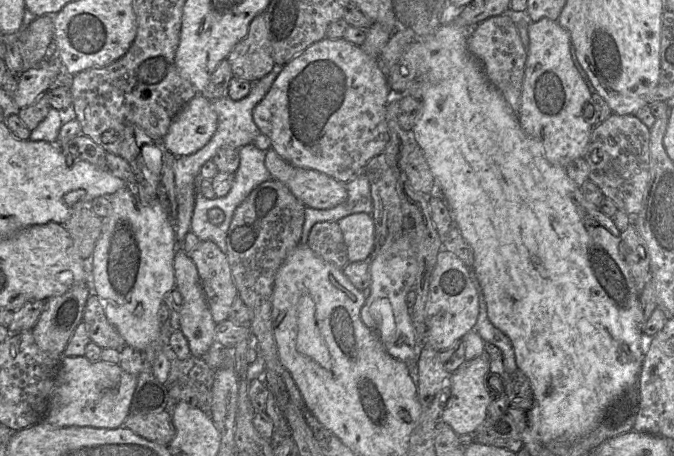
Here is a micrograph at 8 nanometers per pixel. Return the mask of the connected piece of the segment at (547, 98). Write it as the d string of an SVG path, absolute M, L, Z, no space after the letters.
M510 8L504 14L511 17L517 26L525 26L529 36L520 110L518 113L520 126L528 137L540 142L544 156L551 165L565 168L571 161L584 157L593 129L589 119L586 119L583 115L584 105L592 100L591 92L575 67L571 55L571 36L555 20L542 18L533 22L526 11L514 11Z

